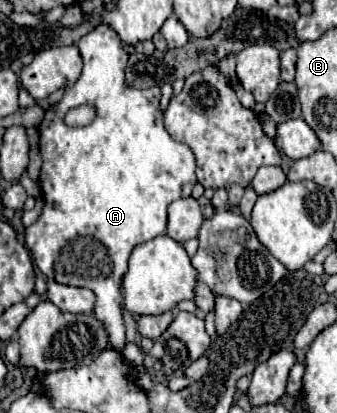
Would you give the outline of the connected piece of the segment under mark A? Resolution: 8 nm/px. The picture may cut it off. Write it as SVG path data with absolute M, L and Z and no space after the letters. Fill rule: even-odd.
M100 23L78 41L78 49L84 59L80 79L66 87L60 103L48 109L44 121L40 123L40 155L44 161L40 187L44 193L44 207L36 223L26 227L26 247L48 281L58 281L70 287L86 287L96 293L94 313L106 329L108 349L122 351L122 345L126 343L122 277L128 269L128 257L136 245L146 243L166 231L168 205L176 199L190 197L190 191L196 185L196 163L190 147L174 141L162 125L162 111L158 109L160 87L150 87L144 91L126 87L124 67L128 53L124 51L122 41L112 27ZM84 103L96 107L96 119L86 127L66 127L66 111ZM86 237L96 239L98 245L104 247L68 247L80 245L76 241Z

